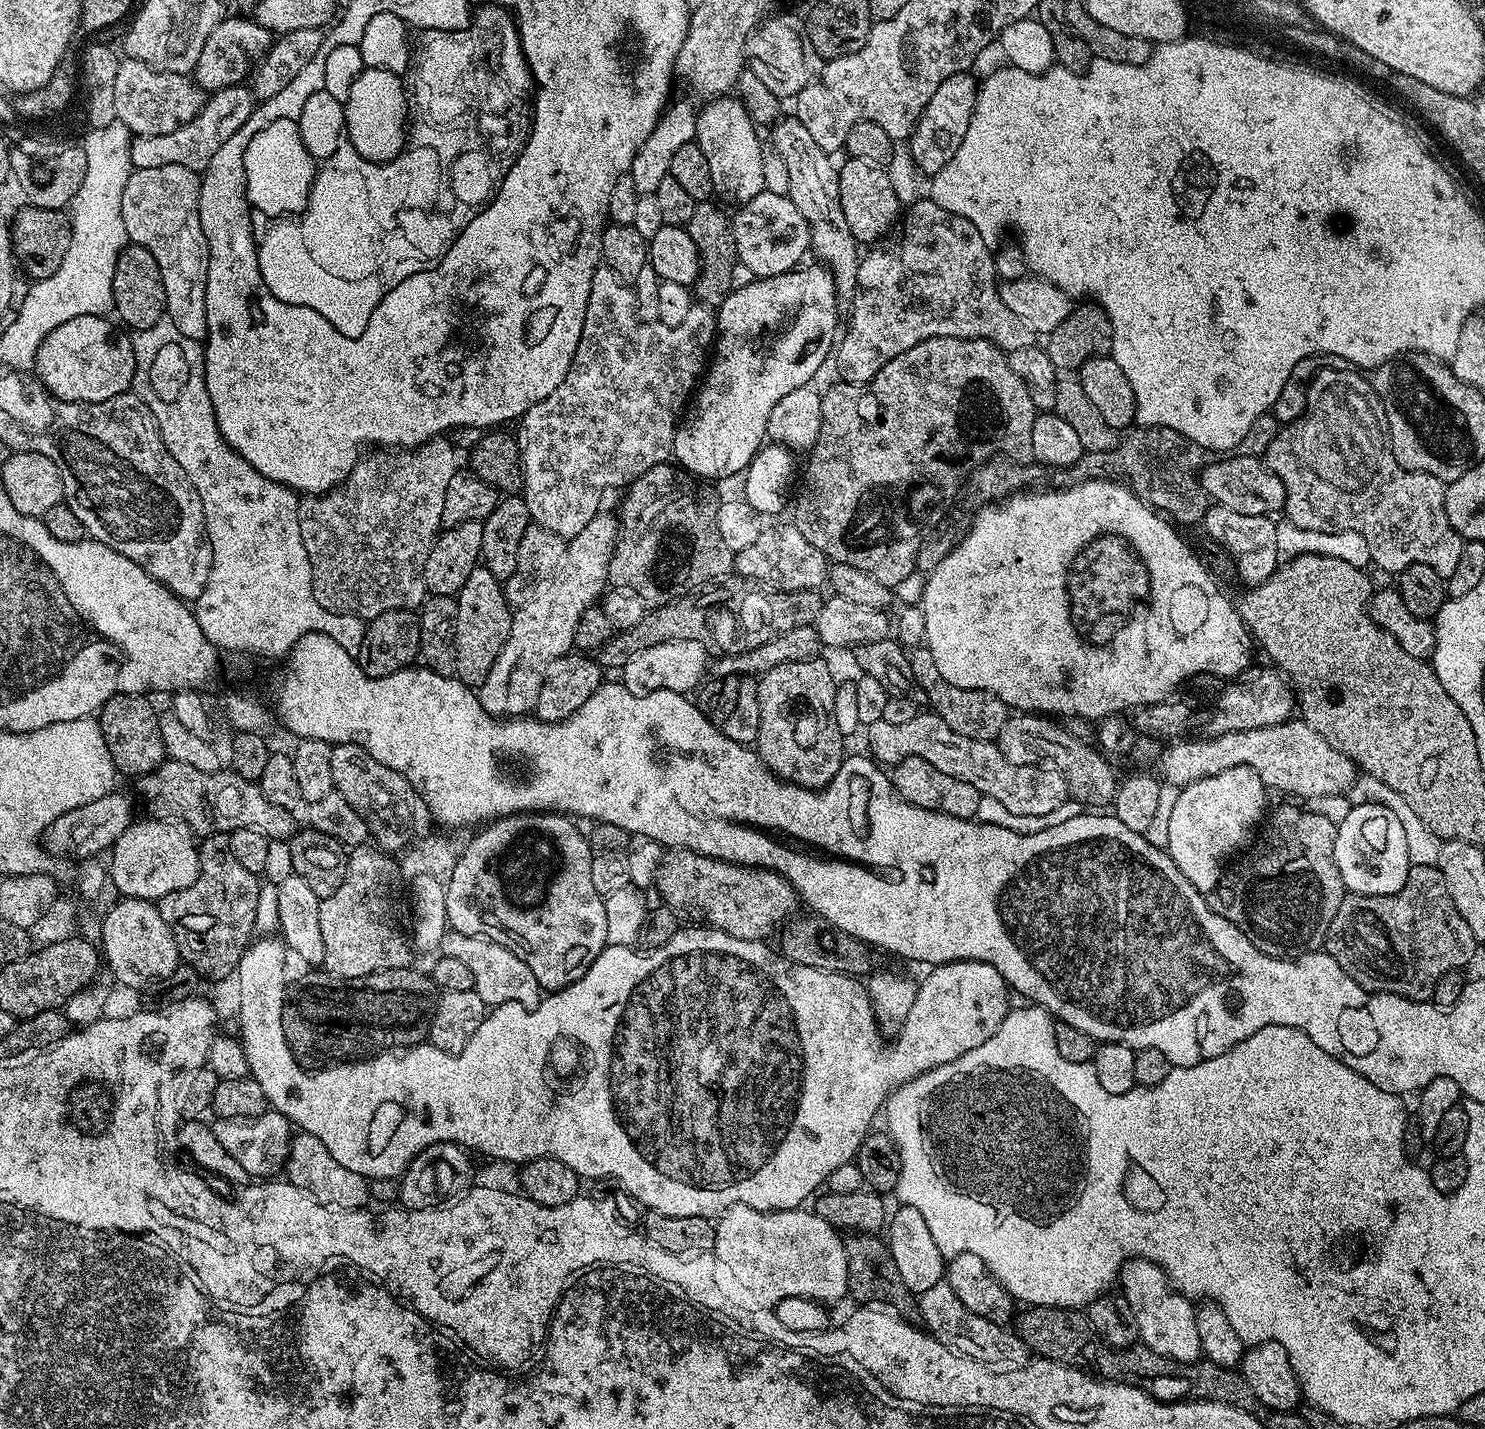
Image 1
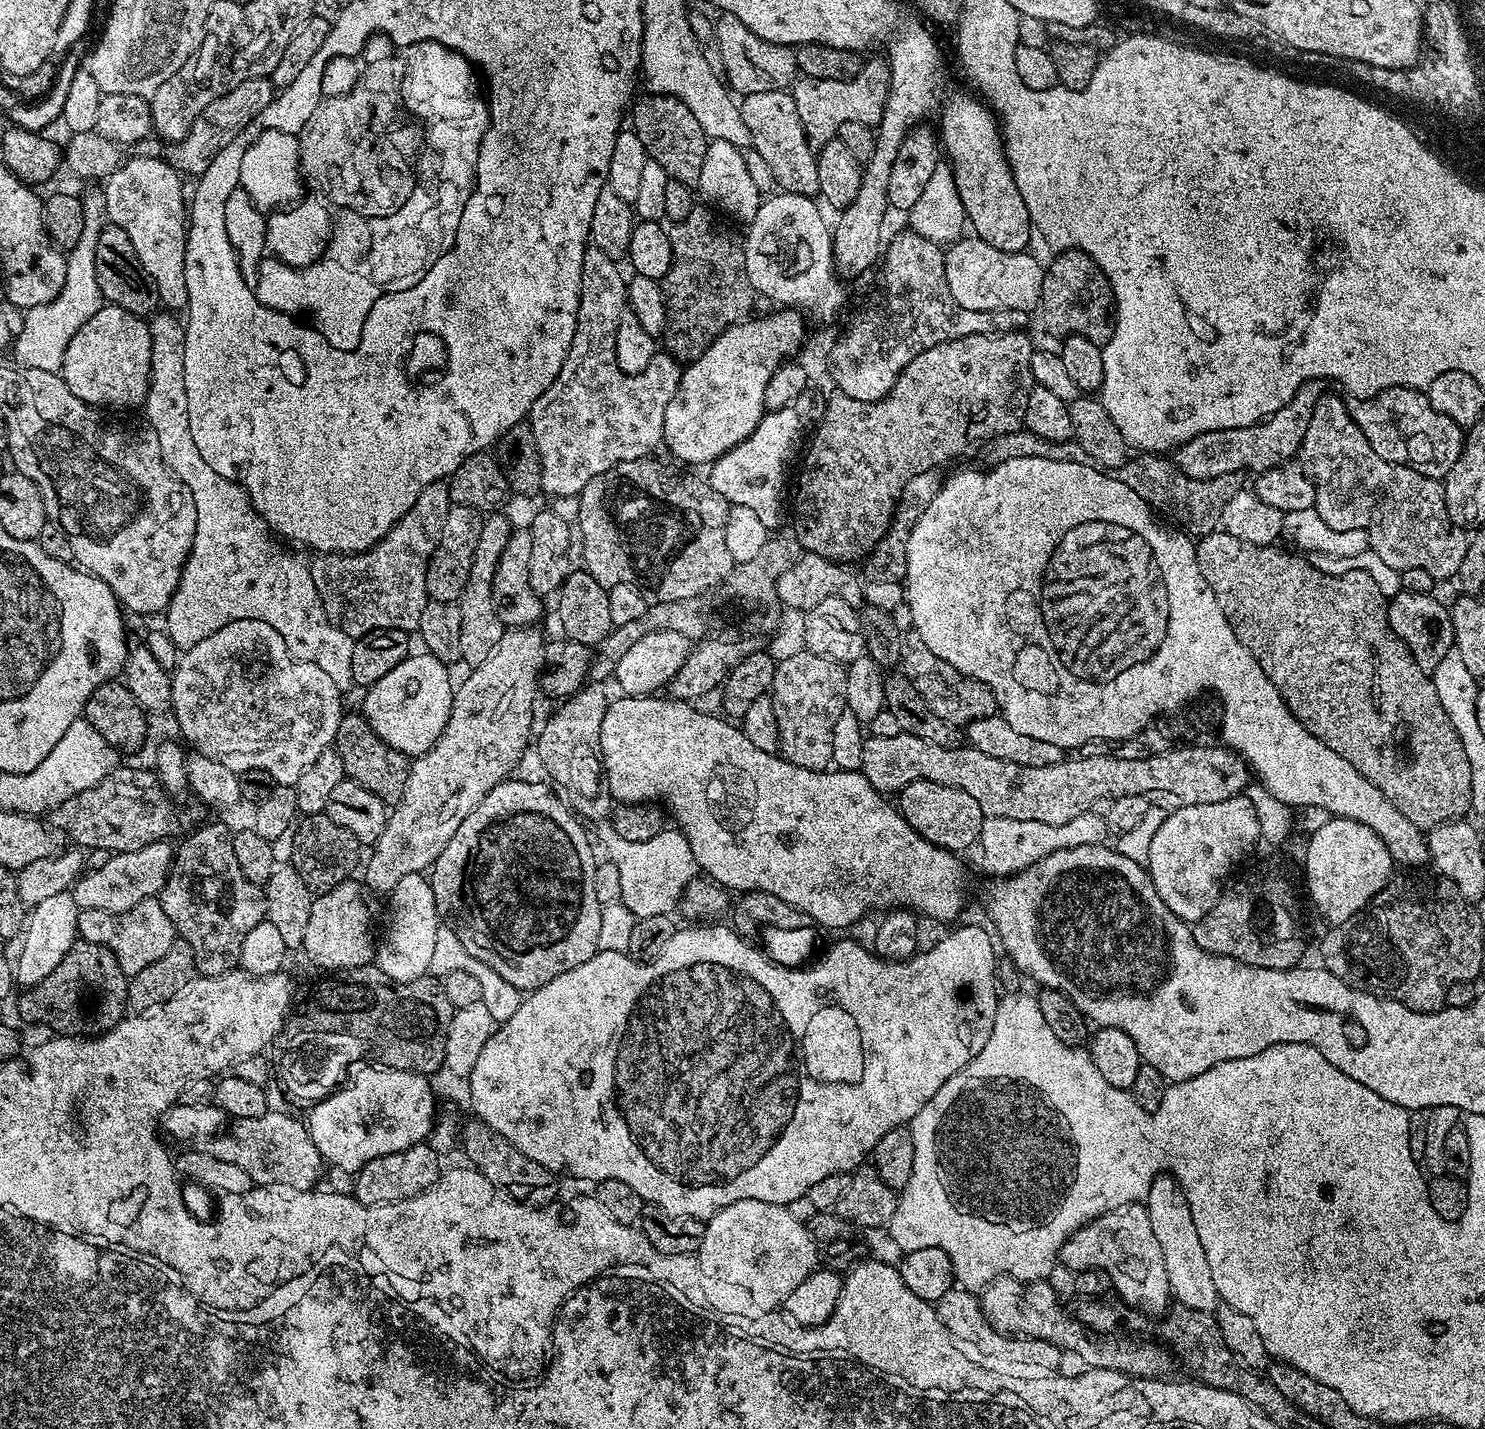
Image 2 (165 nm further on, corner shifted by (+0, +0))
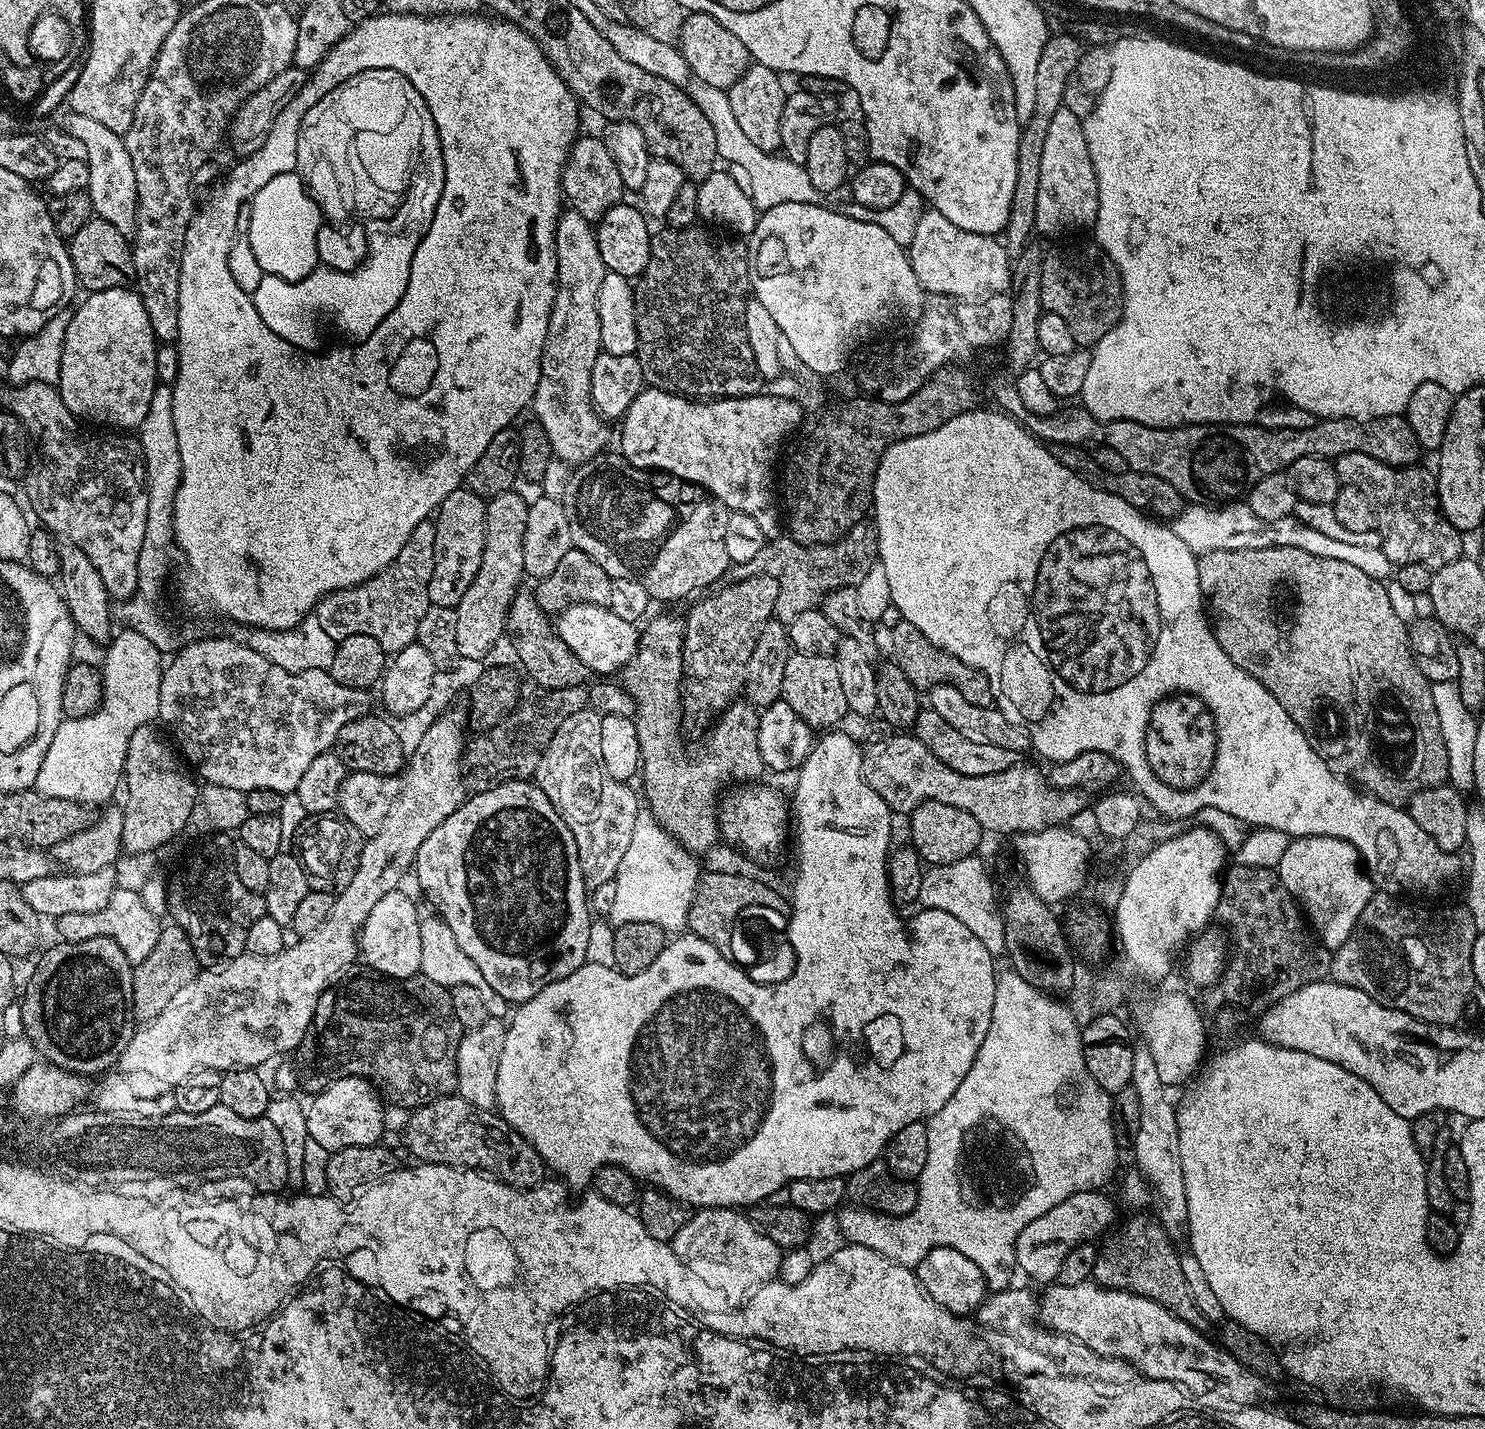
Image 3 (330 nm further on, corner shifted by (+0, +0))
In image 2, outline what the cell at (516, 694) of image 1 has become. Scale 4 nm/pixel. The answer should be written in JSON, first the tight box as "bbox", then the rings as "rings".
{"bbox":[363,626,546,894],"rings":[[[536,626],[507,629],[502,634],[502,638],[498,638],[498,646],[494,646],[494,650],[490,650],[490,654],[486,654],[486,662],[475,665],[469,671],[472,673],[461,684],[459,681],[458,687],[452,693],[450,718],[446,722],[438,742],[434,742],[434,746],[430,750],[426,750],[421,756],[417,756],[411,761],[408,777],[406,778],[406,790],[402,794],[399,804],[389,811],[388,821],[382,830],[382,834],[377,838],[375,844],[371,845],[370,852],[372,852],[372,857],[369,858],[368,865],[364,868],[365,881],[363,880],[363,883],[369,889],[372,887],[376,892],[390,894],[394,890],[394,886],[398,886],[398,881],[401,878],[406,878],[406,874],[414,874],[415,872],[424,872],[431,869],[433,862],[438,858],[438,854],[442,854],[442,850],[446,850],[446,842],[450,842],[450,838],[454,838],[454,830],[458,830],[458,826],[462,826],[462,822],[466,822],[466,814],[470,814],[470,810],[474,810],[474,806],[478,806],[478,802],[482,802],[482,798],[486,798],[486,794],[490,794],[490,790],[494,790],[494,786],[498,786],[503,780],[509,779],[515,773],[512,771],[515,770],[516,763],[523,758],[524,751],[530,748],[530,737],[533,735],[532,703],[535,702],[536,696],[538,697],[538,681],[544,667],[546,636],[543,636],[538,629],[539,627]]]}

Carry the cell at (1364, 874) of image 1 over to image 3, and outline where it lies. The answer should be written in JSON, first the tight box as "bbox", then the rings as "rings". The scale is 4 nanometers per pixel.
{"bbox":[1278,836,1374,950],"rings":[[[1297,836],[1289,839],[1286,854],[1282,854],[1282,862],[1278,865],[1278,875],[1281,886],[1286,889],[1302,909],[1307,923],[1314,929],[1321,944],[1329,950],[1334,950],[1350,938],[1362,910],[1366,910],[1366,902],[1374,895],[1374,885],[1361,860],[1358,850],[1350,846],[1342,838],[1329,836]]]}

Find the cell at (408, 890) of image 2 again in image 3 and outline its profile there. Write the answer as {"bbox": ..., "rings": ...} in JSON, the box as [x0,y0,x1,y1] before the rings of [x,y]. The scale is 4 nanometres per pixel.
{"bbox":[359,890,422,980],"rings":[[[397,890],[384,895],[370,910],[360,931],[359,955],[369,964],[373,973],[390,976],[393,980],[405,980],[420,972],[422,962],[422,942],[418,935],[421,915],[416,912],[416,904],[404,893]]]}

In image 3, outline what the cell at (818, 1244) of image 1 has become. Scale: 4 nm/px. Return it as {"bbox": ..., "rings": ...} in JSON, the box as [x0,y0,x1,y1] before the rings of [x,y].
{"bbox":[670,1208,782,1297],"rings":[[[702,1208],[693,1211],[686,1226],[682,1226],[682,1230],[678,1230],[678,1234],[670,1241],[670,1248],[673,1255],[686,1258],[689,1267],[693,1268],[697,1276],[708,1280],[708,1284],[722,1289],[727,1295],[742,1294],[745,1297],[757,1286],[777,1279],[782,1255],[779,1246],[770,1242],[770,1238],[766,1238],[766,1234],[760,1231],[743,1211],[734,1208]]]}

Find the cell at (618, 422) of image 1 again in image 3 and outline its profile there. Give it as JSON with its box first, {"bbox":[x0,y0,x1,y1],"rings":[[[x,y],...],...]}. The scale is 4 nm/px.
{"bbox":[531,210,609,466],"rings":[[[571,210],[561,211],[556,221],[556,297],[550,314],[550,326],[544,343],[544,353],[540,359],[538,386],[532,393],[531,411],[536,411],[535,423],[546,430],[550,438],[553,457],[564,464],[579,466],[587,460],[601,455],[608,444],[609,425],[592,407],[590,394],[590,374],[594,370],[596,357],[600,355],[600,331],[598,330],[598,290],[605,274],[602,254],[598,254],[596,229],[582,214]]]}

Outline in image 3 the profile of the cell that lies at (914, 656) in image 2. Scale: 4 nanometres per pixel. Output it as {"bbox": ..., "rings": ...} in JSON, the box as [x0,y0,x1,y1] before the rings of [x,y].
{"bbox":[891,619,993,707],"rings":[[[897,619],[895,623],[892,628],[891,659],[904,671],[906,678],[910,678],[916,689],[927,690],[939,684],[949,684],[954,686],[954,690],[959,690],[969,702],[974,702],[974,706],[993,707],[992,687],[986,674],[982,674],[974,666],[966,666],[966,662],[954,658],[954,654],[934,646],[934,642],[930,642],[930,638],[926,638],[926,634],[918,630],[918,626],[910,626],[910,622],[901,619]]]}

